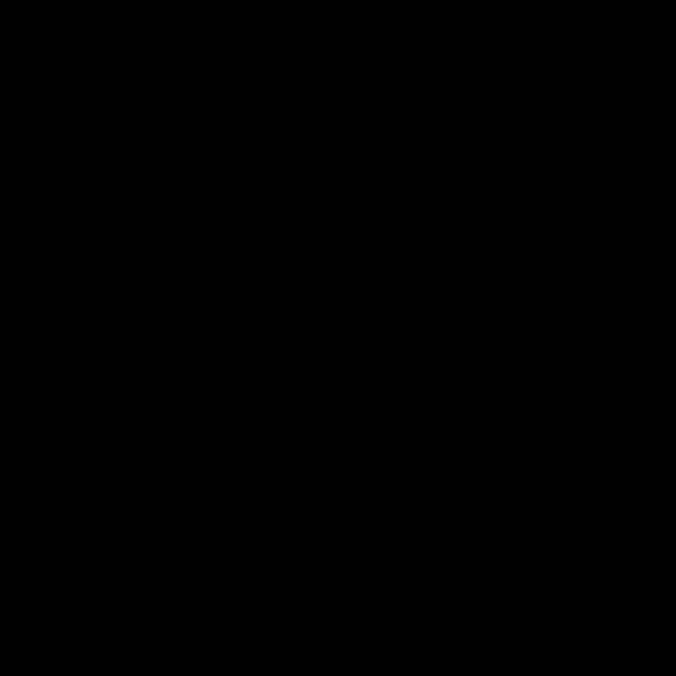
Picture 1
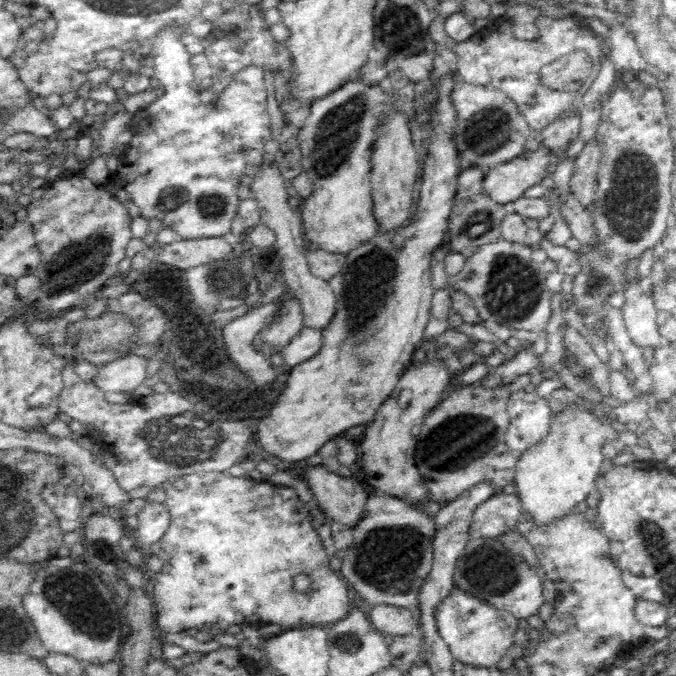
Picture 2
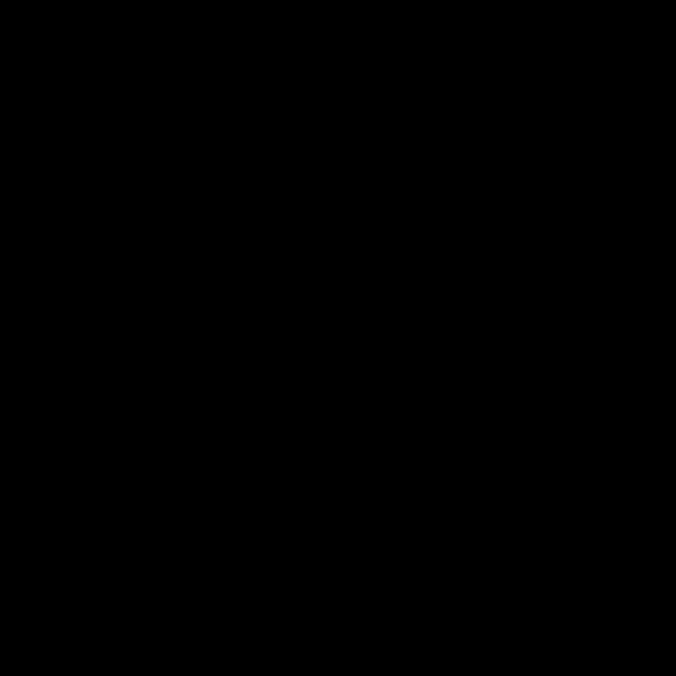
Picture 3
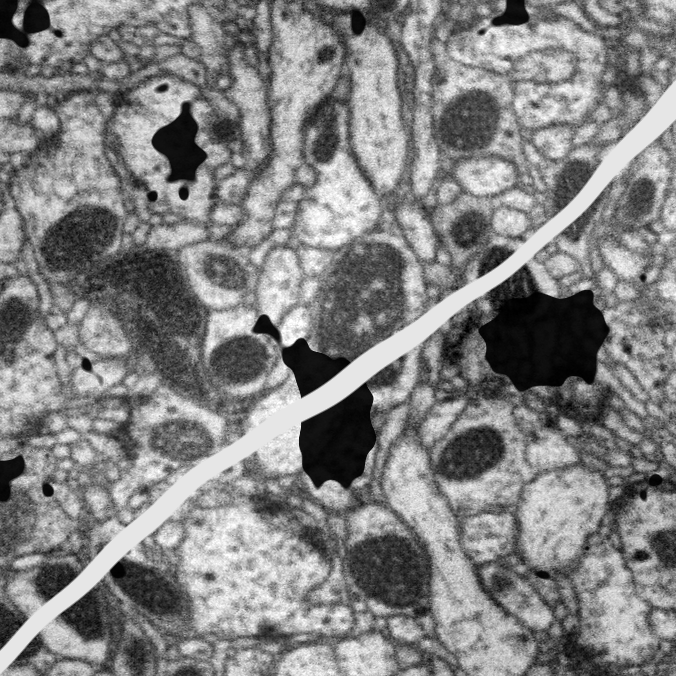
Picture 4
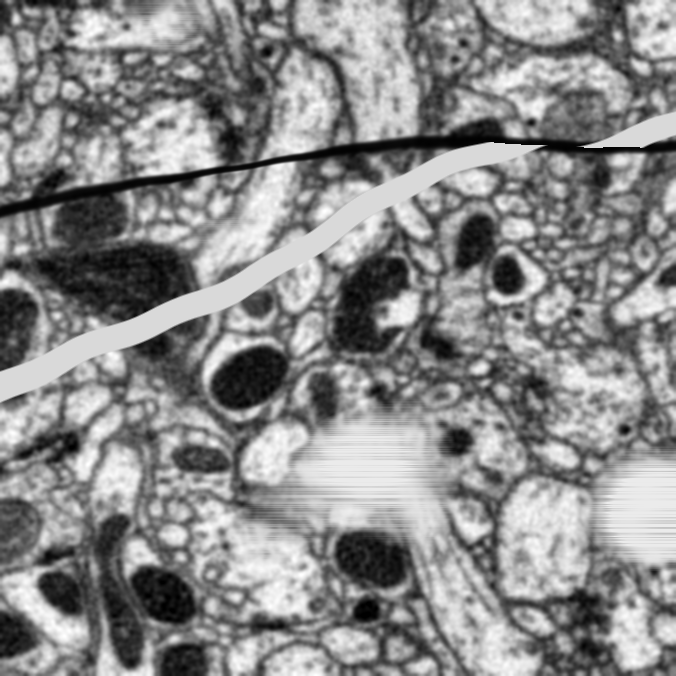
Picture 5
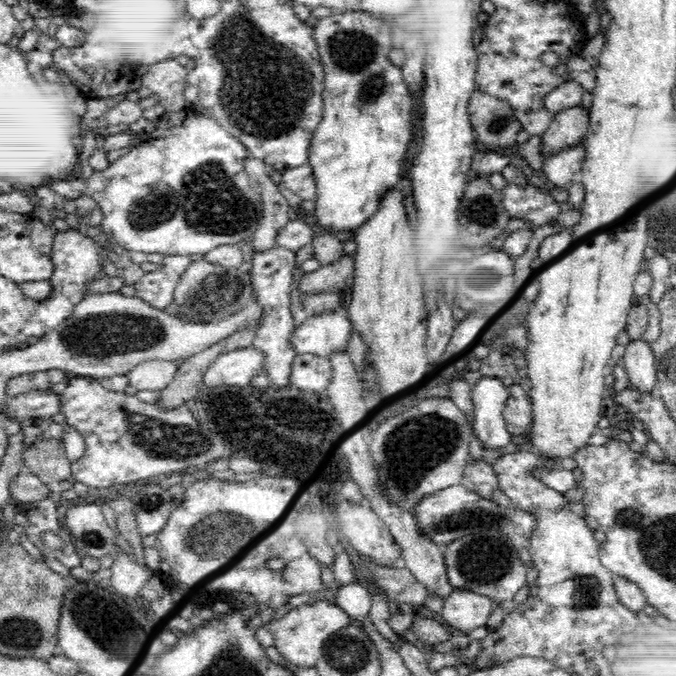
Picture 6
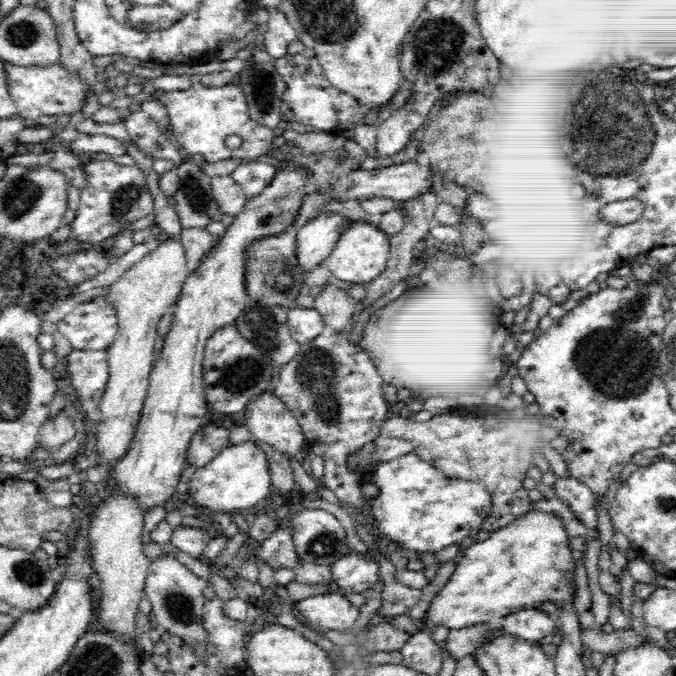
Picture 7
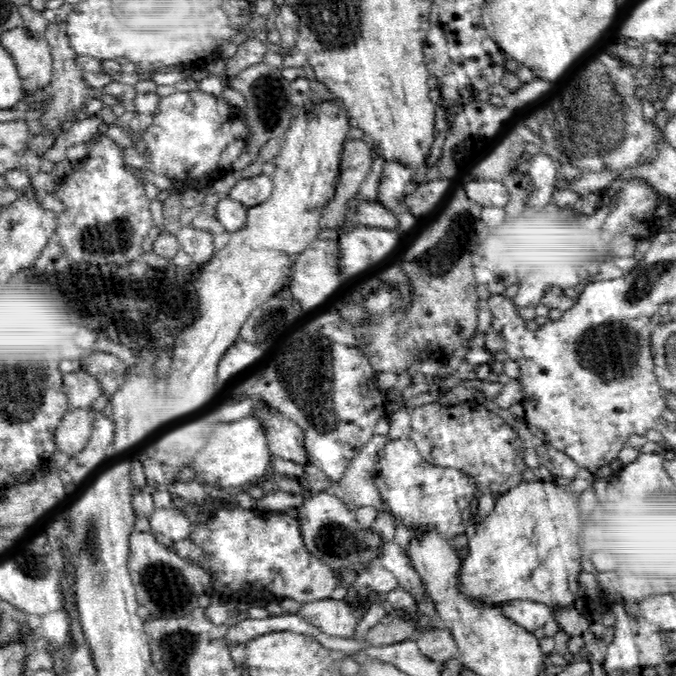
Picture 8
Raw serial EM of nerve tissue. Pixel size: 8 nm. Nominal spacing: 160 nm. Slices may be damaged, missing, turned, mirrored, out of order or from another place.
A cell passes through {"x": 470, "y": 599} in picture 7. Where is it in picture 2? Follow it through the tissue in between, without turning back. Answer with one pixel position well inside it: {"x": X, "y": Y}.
{"x": 556, "y": 476}

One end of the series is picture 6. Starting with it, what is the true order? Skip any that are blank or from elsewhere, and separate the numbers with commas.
6, 2, 4, 5, 8, 7

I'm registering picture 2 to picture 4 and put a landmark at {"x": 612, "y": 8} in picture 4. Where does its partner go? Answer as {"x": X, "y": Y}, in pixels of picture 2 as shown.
{"x": 621, "y": 19}

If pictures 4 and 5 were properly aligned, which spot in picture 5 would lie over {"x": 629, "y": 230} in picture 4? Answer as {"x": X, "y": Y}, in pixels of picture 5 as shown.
{"x": 629, "y": 229}

